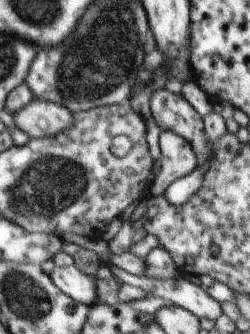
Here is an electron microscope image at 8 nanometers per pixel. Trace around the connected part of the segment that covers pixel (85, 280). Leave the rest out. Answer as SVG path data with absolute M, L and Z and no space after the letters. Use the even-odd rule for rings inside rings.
M75 264L69 267L57 267L50 272L53 283L79 303L92 305L96 301L96 277L81 273Z

